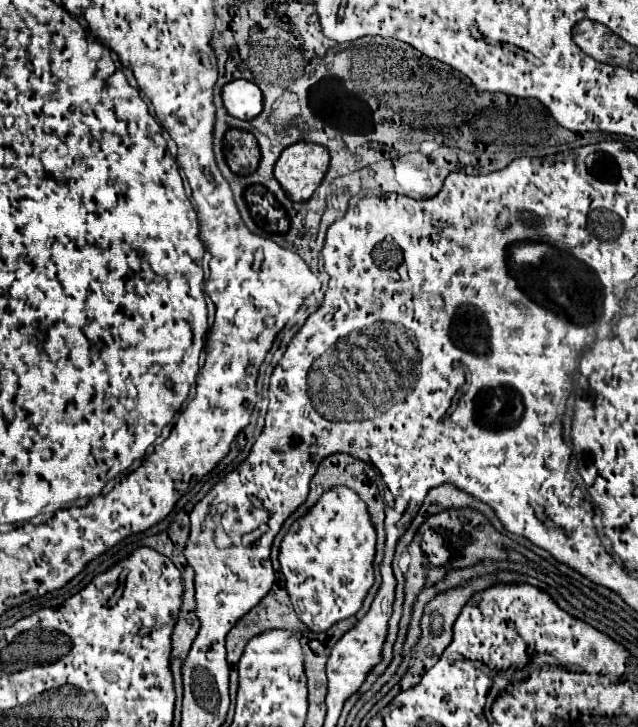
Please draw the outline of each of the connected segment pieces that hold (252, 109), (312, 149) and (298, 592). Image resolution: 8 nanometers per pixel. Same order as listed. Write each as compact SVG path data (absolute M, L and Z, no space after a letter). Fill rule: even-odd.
M234 79L222 87L222 103L232 117L254 119L262 111L262 91L246 79Z
M298 141L290 145L274 165L274 177L292 201L308 201L328 171L326 147Z
M344 485L324 491L318 503L294 523L296 537L300 539L282 539L278 553L280 571L284 573L292 605L298 611L300 601L304 601L304 623L319 633L356 615L362 607L368 589L374 585L372 561L376 555L376 529L366 503ZM306 521L312 521L312 529Z

